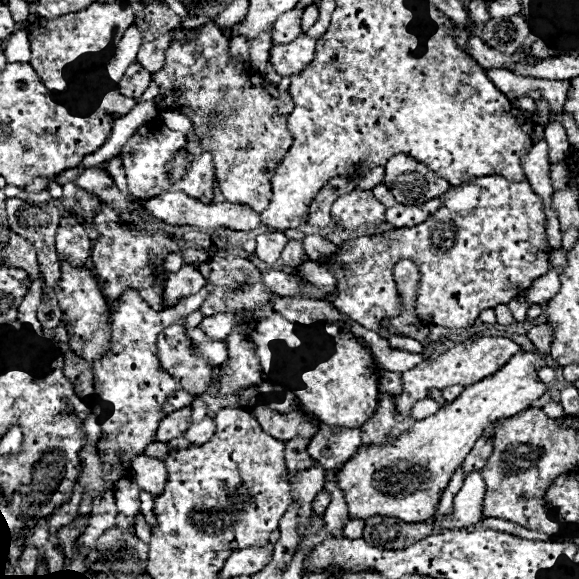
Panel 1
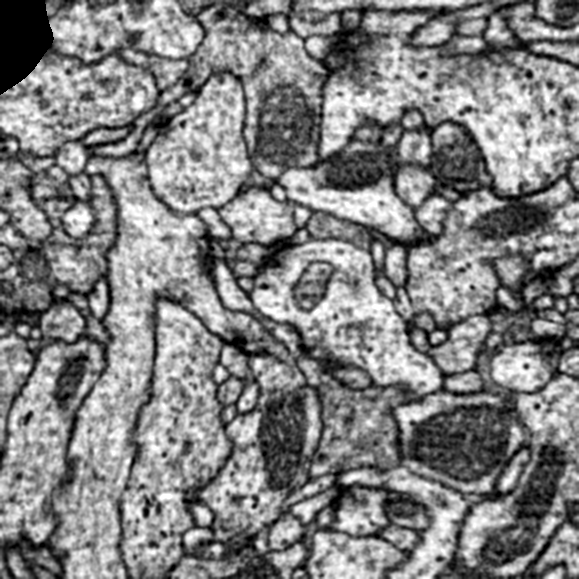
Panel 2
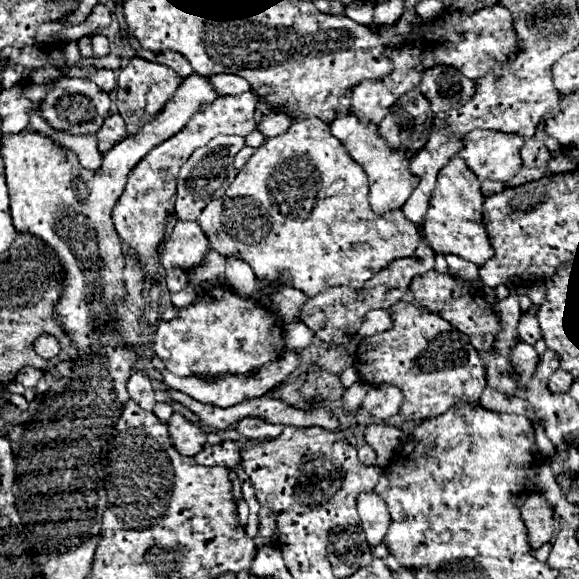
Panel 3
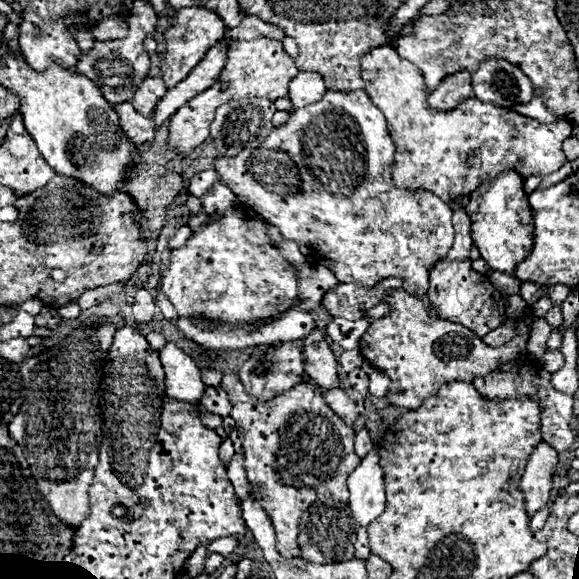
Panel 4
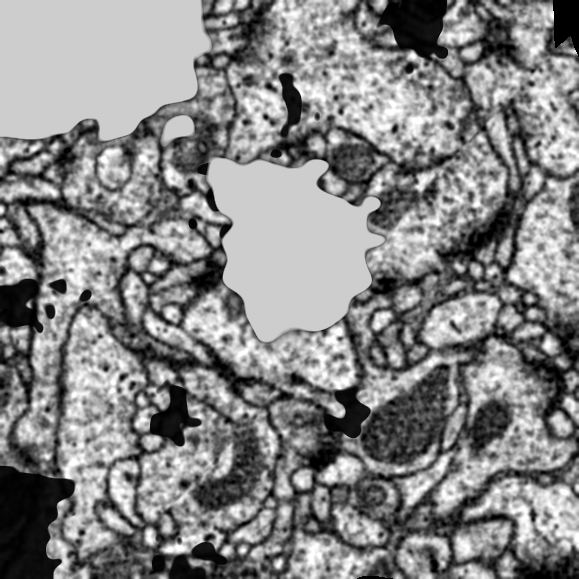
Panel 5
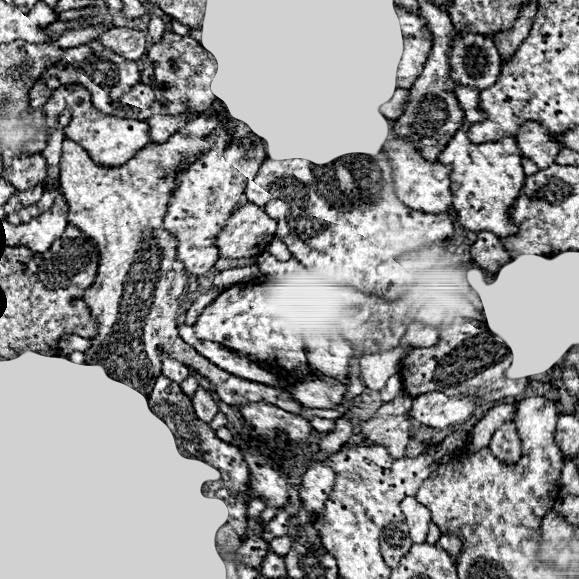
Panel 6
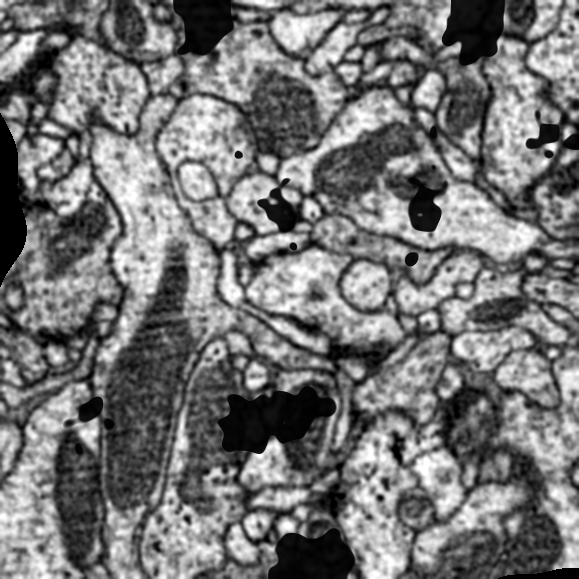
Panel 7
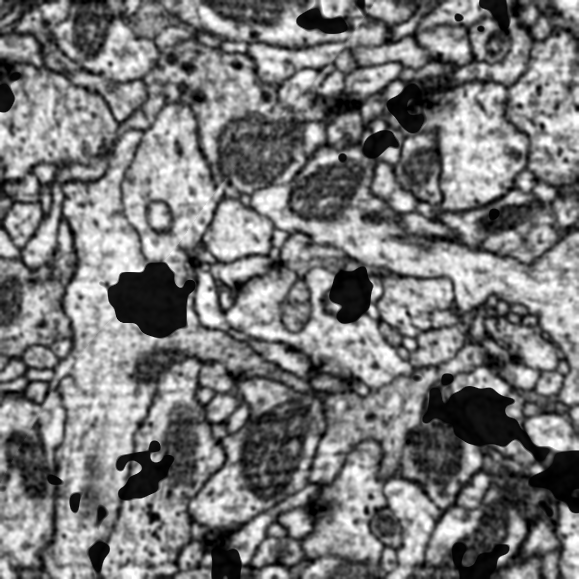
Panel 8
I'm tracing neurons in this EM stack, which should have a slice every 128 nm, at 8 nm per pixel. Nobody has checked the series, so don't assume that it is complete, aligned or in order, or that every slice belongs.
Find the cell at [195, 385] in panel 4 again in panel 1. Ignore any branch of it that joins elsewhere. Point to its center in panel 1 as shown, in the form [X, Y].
[172, 426]

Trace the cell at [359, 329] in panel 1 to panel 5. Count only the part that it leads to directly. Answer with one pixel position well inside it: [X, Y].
[383, 318]

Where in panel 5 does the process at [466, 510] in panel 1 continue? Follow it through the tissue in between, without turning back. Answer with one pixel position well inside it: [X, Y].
[414, 487]

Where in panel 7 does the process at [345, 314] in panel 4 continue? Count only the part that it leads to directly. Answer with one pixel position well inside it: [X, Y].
[334, 233]

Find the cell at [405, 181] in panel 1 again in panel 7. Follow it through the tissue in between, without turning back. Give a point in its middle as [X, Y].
[462, 110]

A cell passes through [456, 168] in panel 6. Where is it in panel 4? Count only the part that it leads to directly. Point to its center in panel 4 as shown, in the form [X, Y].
[501, 226]

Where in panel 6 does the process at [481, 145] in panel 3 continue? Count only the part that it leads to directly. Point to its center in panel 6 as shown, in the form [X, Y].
[535, 143]

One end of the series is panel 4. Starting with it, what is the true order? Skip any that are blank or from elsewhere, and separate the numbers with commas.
4, 3, 6, 7, 8, 2, 5, 1

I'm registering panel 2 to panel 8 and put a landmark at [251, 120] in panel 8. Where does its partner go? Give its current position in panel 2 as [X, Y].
[283, 87]

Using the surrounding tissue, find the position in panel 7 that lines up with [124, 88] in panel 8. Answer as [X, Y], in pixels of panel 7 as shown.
[156, 59]

